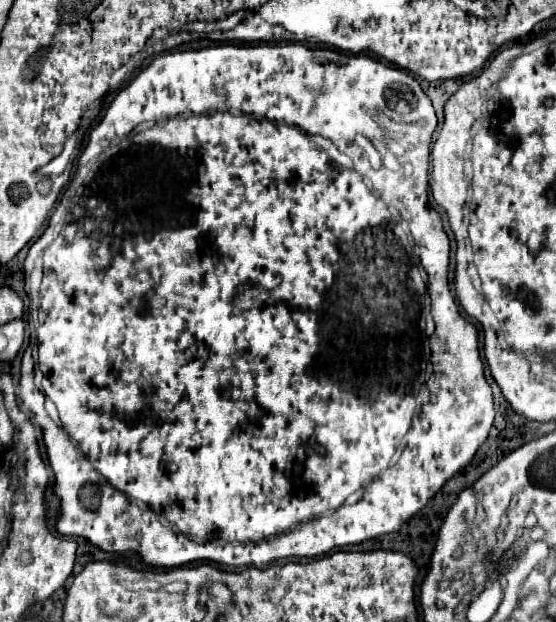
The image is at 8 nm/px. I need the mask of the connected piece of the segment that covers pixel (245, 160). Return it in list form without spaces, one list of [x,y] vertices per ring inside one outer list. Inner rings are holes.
[[[228,43],[200,51],[168,53],[154,59],[126,89],[122,89],[116,95],[102,121],[92,129],[88,137],[88,147],[82,153],[82,161],[86,161],[96,156],[92,155],[94,151],[90,151],[90,147],[100,147],[96,163],[86,167],[86,173],[76,177],[66,189],[68,197],[64,209],[66,221],[60,235],[54,241],[52,235],[42,235],[40,239],[36,239],[24,261],[25,291],[29,298],[29,307],[37,308],[36,342],[40,371],[44,373],[42,389],[56,403],[64,431],[84,451],[82,453],[76,447],[76,443],[72,443],[72,439],[68,439],[68,435],[64,435],[64,431],[58,429],[58,425],[52,423],[52,419],[48,417],[44,393],[34,385],[34,361],[26,351],[21,358],[18,389],[22,403],[38,417],[44,429],[48,461],[56,473],[54,493],[60,497],[62,503],[62,517],[56,525],[58,533],[84,537],[104,551],[142,553],[144,563],[156,567],[170,569],[170,567],[182,567],[190,561],[204,559],[234,567],[252,565],[262,569],[262,563],[270,563],[276,559],[318,557],[334,547],[356,545],[366,539],[376,539],[380,535],[398,531],[404,523],[408,523],[416,513],[420,513],[428,505],[428,501],[444,487],[444,483],[450,477],[454,477],[460,469],[464,469],[472,461],[474,453],[488,439],[488,431],[494,423],[494,403],[492,403],[492,389],[486,383],[484,365],[478,351],[478,331],[472,323],[468,323],[460,315],[460,309],[450,293],[450,281],[448,281],[450,239],[444,231],[440,213],[428,205],[428,157],[436,123],[438,119],[430,99],[424,95],[422,87],[408,71],[372,59],[370,55],[354,55],[332,49],[308,49],[306,45],[294,45],[294,43],[288,45]],[[396,83],[406,85],[414,95],[414,103],[406,113],[400,113],[390,105],[390,101],[394,101],[396,97],[392,93],[392,85]],[[312,137],[330,139],[338,147],[338,151],[342,151],[352,159],[352,169],[340,167],[336,161],[332,161],[328,153],[320,149]],[[374,277],[386,283],[376,283],[376,297],[370,299],[370,293],[374,293]],[[428,359],[432,361],[434,373],[426,381],[426,397],[422,397],[422,405],[418,407],[418,401],[414,401],[416,399],[414,383],[418,375],[418,387],[422,391]],[[126,495],[144,501],[152,511],[148,509],[144,511],[138,505],[130,503]],[[308,505],[314,505],[314,517],[318,515],[316,519],[308,515]],[[154,511],[158,515],[164,515],[164,519],[174,523],[180,531],[176,531],[176,527],[172,527],[170,523],[164,525]]]

